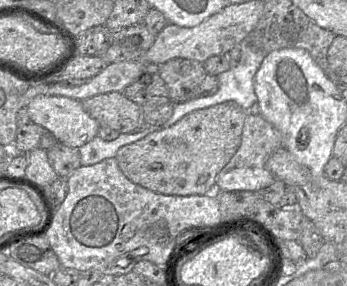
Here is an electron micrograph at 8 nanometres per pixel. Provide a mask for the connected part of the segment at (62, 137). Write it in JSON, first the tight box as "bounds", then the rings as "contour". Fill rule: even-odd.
{"bounds":[26,95,100,149],"contour":[[[38,95],[26,108],[32,123],[52,133],[58,143],[67,147],[79,149],[98,136],[100,125],[84,109],[82,101],[64,96]]]}

